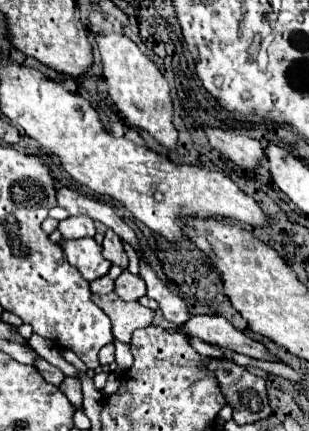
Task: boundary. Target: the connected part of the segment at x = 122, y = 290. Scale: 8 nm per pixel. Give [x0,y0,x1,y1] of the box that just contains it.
[114,271,146,301]

